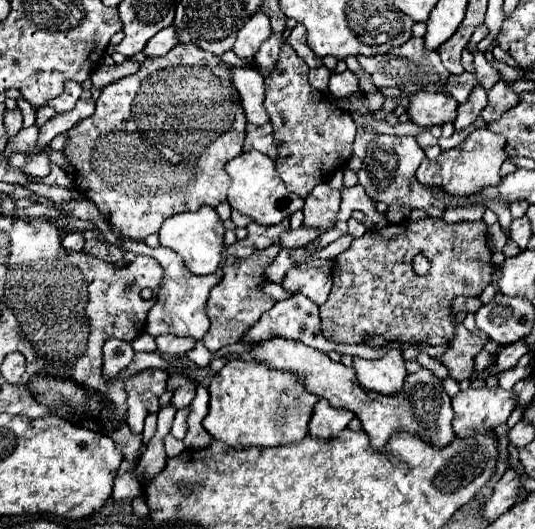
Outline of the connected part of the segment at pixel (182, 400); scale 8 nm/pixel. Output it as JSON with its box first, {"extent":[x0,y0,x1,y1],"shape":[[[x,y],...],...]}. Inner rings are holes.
{"extent":[171,383,195,409],"shape":[[[195,383],[181,385],[181,387],[175,391],[171,403],[173,403],[177,409],[181,409],[181,407],[187,407],[187,405],[193,401],[193,397],[195,397]]]}

